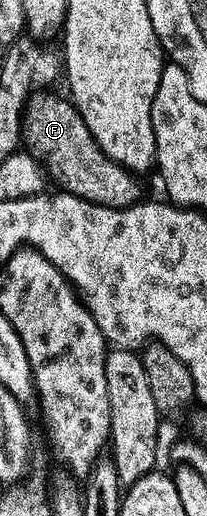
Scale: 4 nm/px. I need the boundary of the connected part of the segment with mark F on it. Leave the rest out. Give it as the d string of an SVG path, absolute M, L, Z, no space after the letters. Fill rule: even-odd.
M35 90L27 98L21 134L25 150L35 159L44 161L49 178L53 182L55 179L67 195L78 195L105 207L132 207L139 202L143 198L142 183L138 180L141 178L103 153L69 98L61 99L46 91L49 90Z

